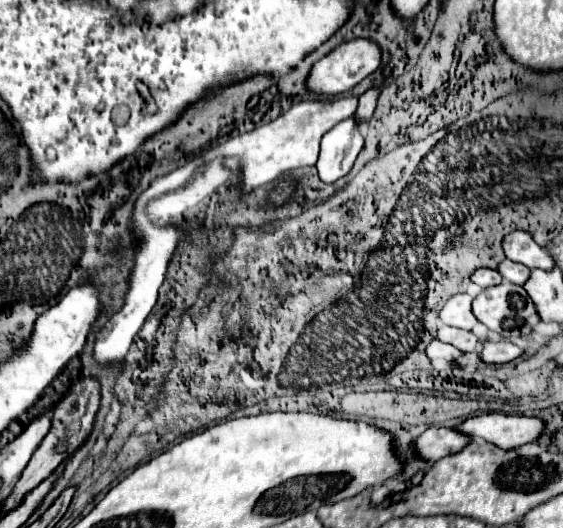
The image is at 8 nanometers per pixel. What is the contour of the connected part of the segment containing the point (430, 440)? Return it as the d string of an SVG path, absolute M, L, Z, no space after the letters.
M430 427L416 439L416 449L426 461L438 461L446 455L454 455L466 447L472 439L462 435L458 429Z

